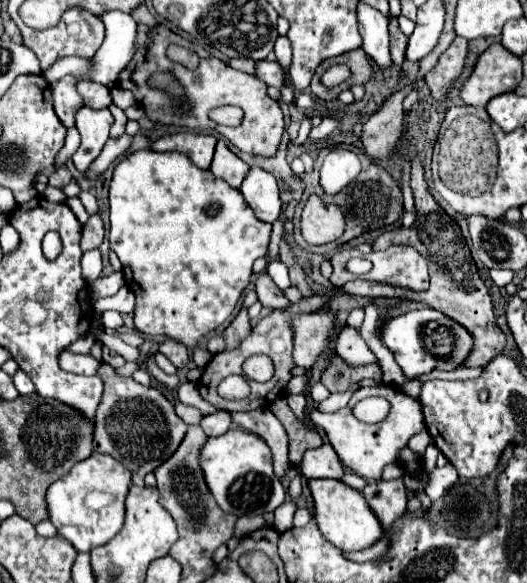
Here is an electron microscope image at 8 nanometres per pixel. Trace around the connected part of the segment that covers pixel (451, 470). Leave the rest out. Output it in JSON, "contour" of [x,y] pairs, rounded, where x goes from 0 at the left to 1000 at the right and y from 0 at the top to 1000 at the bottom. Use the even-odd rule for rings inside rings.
{"contour":[[[844,796],[841,803],[825,803],[814,810],[814,827],[806,834],[806,844],[818,858],[829,858],[841,851],[844,840],[852,840],[867,827],[867,806],[860,796]]]}

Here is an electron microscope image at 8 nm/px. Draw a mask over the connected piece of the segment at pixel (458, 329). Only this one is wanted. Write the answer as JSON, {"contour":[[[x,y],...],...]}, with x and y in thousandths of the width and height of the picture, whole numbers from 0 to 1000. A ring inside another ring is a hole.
{"contour":[[[822,528],[780,532],[780,535],[769,535],[769,539],[757,539],[757,542],[746,542],[746,545],[731,549],[723,556],[723,563],[719,563],[719,576],[723,576],[723,587],[750,607],[753,624],[761,628],[761,635],[772,645],[810,642],[822,631],[833,631],[833,635],[863,635],[863,631],[875,628],[875,621],[886,614],[886,607],[898,597],[898,580],[890,576],[890,569],[879,559],[871,559],[867,552],[860,552],[856,545],[848,545],[837,535],[822,532]],[[818,552],[829,552],[833,559],[844,559],[863,576],[863,590],[860,590],[856,607],[848,607],[848,611],[825,611],[825,604],[818,597],[822,593],[822,587],[818,587],[818,563],[814,563]]]}

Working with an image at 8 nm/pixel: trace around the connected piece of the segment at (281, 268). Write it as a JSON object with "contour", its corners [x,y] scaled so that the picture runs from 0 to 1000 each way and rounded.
{"contour":[[[518,446],[518,449],[507,456],[507,470],[522,480],[526,494],[533,494],[533,497],[541,497],[541,494],[548,494],[548,491],[552,491],[545,456],[541,456],[533,446]]]}

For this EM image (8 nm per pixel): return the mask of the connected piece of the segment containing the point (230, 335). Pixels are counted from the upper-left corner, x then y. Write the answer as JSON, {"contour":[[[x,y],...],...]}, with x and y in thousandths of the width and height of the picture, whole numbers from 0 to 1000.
{"contour":[[[457,528],[457,535],[450,539],[450,545],[427,563],[423,580],[427,580],[427,600],[450,597],[450,590],[457,590],[457,583],[465,583],[476,569],[476,556],[472,556],[472,539],[465,528]]]}

